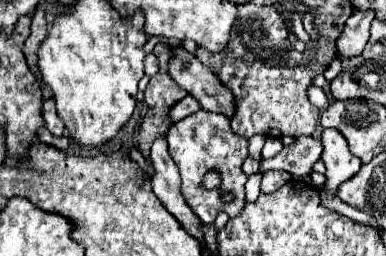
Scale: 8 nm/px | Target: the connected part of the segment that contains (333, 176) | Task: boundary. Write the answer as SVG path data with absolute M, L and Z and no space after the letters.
M323 130L321 134L321 140L323 140L323 154L321 154L321 160L327 168L325 176L325 184L323 184L323 190L327 194L337 194L337 188L353 178L359 168L361 168L361 160L357 160L357 156L353 156L345 144L345 138L337 132L337 130Z

